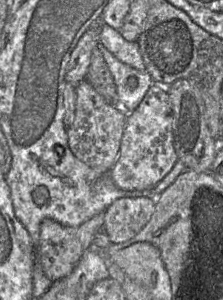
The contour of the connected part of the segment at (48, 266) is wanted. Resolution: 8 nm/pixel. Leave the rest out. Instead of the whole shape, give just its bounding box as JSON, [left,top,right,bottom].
[35,213,104,283]

